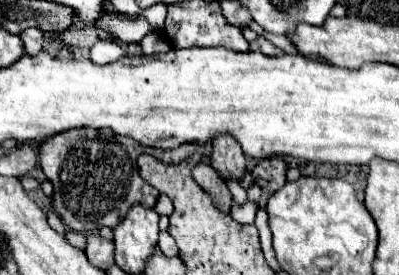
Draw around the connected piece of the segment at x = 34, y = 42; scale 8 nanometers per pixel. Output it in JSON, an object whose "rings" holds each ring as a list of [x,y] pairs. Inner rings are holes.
{"rings":[[[31,28],[31,30],[25,30],[23,34],[21,34],[21,40],[23,40],[23,44],[25,44],[25,52],[29,54],[29,56],[35,56],[35,54],[39,54],[41,50],[43,50],[43,32],[39,30],[39,28]]]}

